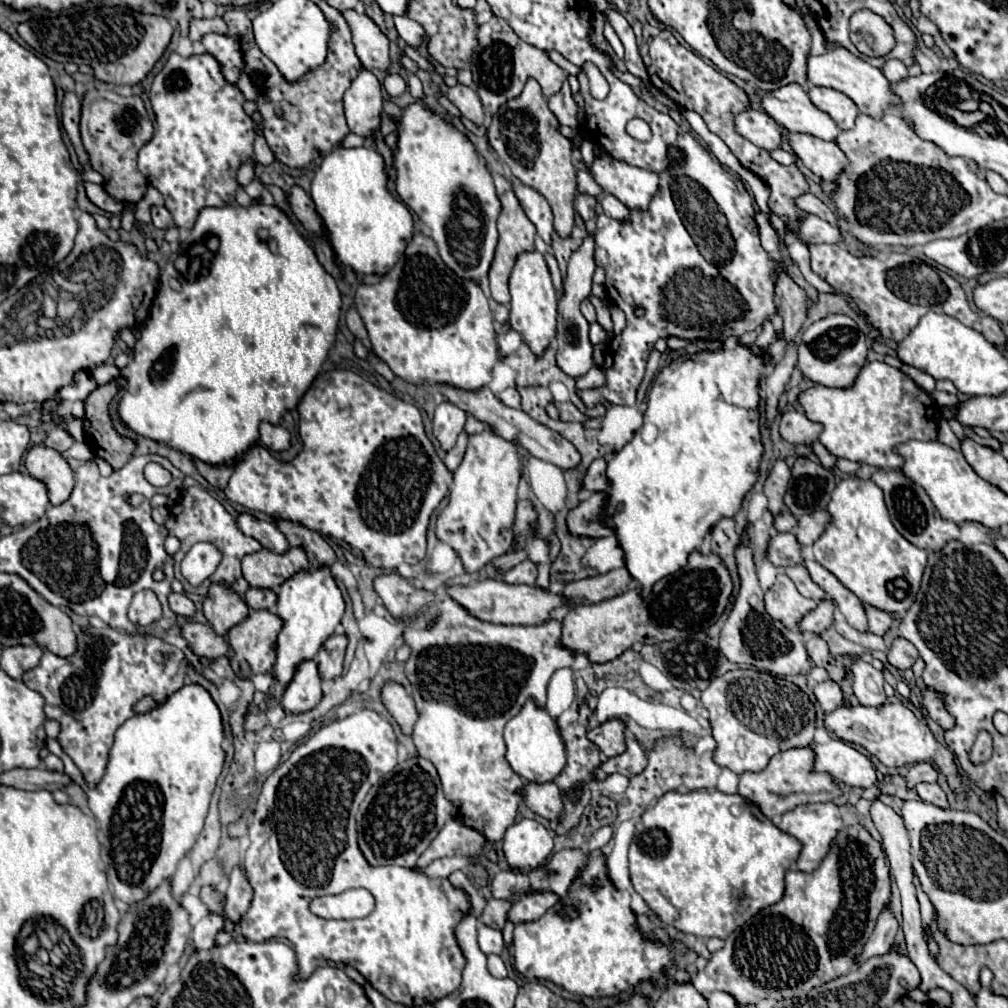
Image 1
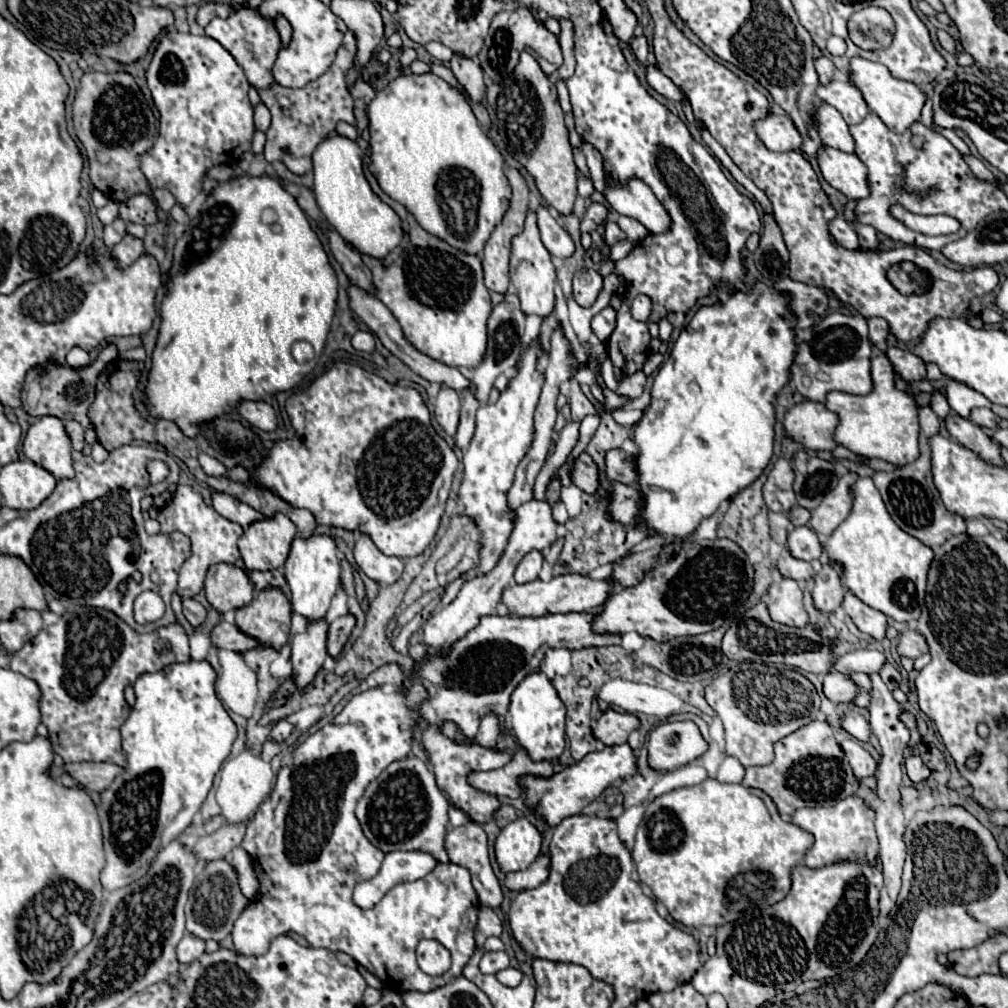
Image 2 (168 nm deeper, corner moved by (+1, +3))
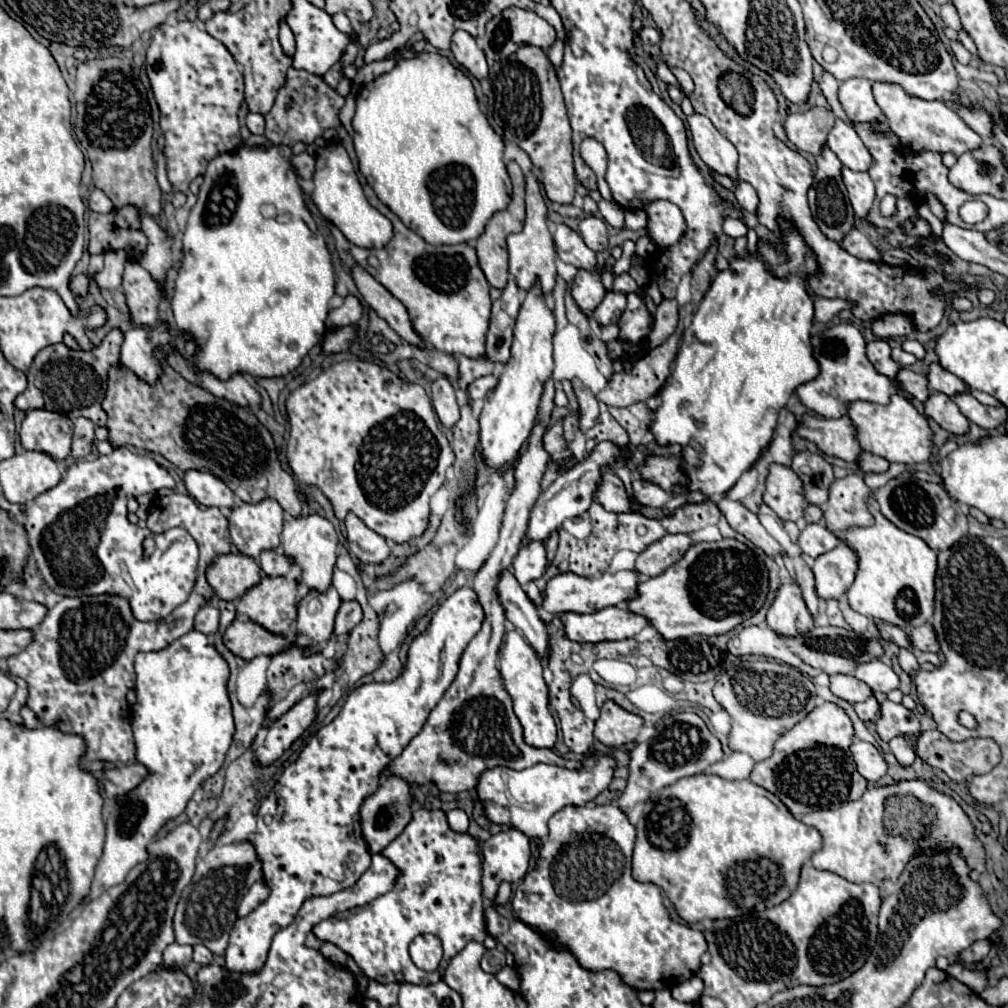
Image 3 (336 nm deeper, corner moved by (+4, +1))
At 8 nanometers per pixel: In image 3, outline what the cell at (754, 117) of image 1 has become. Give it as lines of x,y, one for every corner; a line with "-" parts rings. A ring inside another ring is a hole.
813,107
809,111
791,113
785,119
783,129
789,143
793,143
799,151
817,155
825,145
827,131
831,129
833,121
835,121
833,111
823,107

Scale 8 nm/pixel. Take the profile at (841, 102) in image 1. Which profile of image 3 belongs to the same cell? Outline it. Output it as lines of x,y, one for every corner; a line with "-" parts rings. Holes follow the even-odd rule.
847,79
839,85
839,101
853,123
881,119
883,113
879,111
869,79

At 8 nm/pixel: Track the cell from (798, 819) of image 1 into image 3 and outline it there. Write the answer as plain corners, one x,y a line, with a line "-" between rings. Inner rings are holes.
899,781
887,787
869,787
859,799
839,809
821,809
801,817
823,837
823,847
811,857
815,869
837,873
853,883
895,881
907,859
919,849
959,847
971,863
971,875
979,879
977,863
985,861
985,851
973,833
973,825
963,809
947,795
925,787
923,781

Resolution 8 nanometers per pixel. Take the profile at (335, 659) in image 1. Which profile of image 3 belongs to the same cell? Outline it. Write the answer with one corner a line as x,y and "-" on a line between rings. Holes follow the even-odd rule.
345,601
341,603
337,617
335,617
335,635
337,639
343,639
345,635
349,635
349,631
361,621
361,607
357,601

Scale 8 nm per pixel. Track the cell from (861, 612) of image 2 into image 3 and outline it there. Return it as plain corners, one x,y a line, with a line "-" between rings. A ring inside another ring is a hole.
877,621
877,629
879,629
879,635
881,635
881,639
885,639
885,641
893,641
895,645
899,645
899,647
905,647
905,649
909,649
909,651
913,651
913,647
907,643
907,633
905,633
901,627
897,627
897,625
891,625
891,623

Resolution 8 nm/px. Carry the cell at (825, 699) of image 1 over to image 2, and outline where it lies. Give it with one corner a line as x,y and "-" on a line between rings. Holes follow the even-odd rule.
832,671
824,675
824,693
834,703
852,703
858,695
858,687
850,681
848,675

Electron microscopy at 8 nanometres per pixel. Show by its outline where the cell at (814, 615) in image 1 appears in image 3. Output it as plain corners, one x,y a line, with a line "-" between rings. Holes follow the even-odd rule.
839,543
833,551
827,551
819,559
815,559
813,575
817,597
825,601
839,599
853,583
855,573
857,573
855,553
845,543

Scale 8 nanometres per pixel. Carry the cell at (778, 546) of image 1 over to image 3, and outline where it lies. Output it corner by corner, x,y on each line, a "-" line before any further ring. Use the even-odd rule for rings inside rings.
821,523
807,525
801,531
801,535
799,535
799,547
801,547
801,551
805,555
813,557
813,559
817,559
819,555
835,549
837,545
839,545
839,539
831,531
827,531
827,527
821,525

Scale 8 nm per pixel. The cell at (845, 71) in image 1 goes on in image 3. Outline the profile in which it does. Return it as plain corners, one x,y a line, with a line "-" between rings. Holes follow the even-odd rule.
873,81
873,97
875,103
881,107
885,121
889,123
891,131
903,139
903,145
921,151
921,149
933,149
933,151
953,151
955,155
963,155
965,151
971,151
981,145
981,137
945,103
941,101
925,101
919,97
909,95
901,85
887,83
887,81

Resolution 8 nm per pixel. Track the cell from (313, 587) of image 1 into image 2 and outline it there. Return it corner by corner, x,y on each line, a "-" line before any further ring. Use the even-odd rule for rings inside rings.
314,533
310,537
294,537
288,559
284,563
284,575
292,589
292,611
300,613
302,617
316,621
322,619
330,607
332,597
338,591
340,583
340,561
336,557
336,543
328,535

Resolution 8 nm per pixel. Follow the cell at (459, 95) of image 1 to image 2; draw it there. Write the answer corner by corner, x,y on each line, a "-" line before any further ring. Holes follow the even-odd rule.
454,53
450,63
452,63
452,71
454,71
456,79
460,81
460,85
468,93
468,97
478,103
482,99
482,95
486,93
486,85
484,85
480,65
474,59
462,57
460,53

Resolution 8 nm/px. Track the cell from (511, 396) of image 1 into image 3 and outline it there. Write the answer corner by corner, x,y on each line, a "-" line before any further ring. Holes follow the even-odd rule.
487,375
487,377
483,377
483,379
477,379
477,381
469,387
469,397
471,397
473,401
485,399
485,395
487,395
491,389
495,389
497,383
499,383
499,379
497,379
495,375

